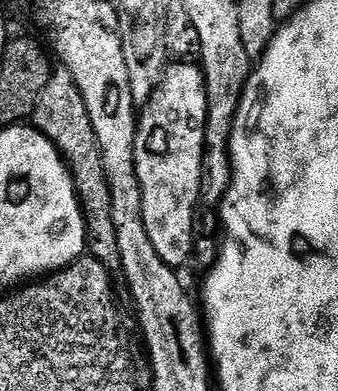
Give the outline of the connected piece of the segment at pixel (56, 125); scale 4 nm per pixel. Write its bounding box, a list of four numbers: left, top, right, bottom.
[33,66,122,274]

